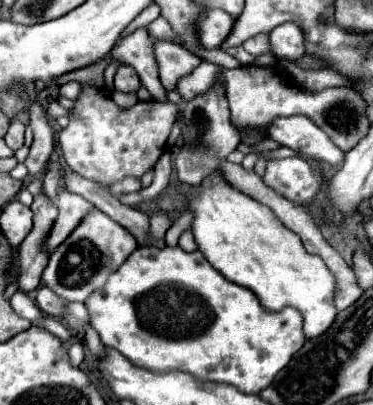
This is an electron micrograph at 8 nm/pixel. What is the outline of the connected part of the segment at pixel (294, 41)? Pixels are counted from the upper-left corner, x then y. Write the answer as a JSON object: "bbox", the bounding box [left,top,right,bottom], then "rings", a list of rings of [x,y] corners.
{"bbox":[270,22,304,60],"rings":[[[294,22],[280,24],[270,32],[270,44],[276,56],[286,58],[286,60],[296,60],[304,54],[304,36],[302,28]]]}

